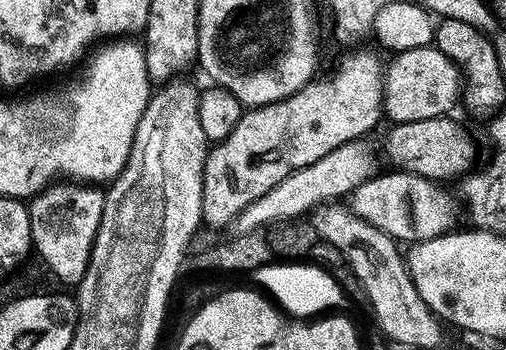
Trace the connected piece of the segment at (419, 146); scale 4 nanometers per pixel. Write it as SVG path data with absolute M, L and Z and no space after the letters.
M450 115L437 118L425 118L421 122L409 122L408 124L395 124L392 127L391 137L387 140L387 152L396 169L415 172L419 176L426 176L428 180L446 182L453 176L462 178L476 167L475 164L475 140L458 124L451 120Z

